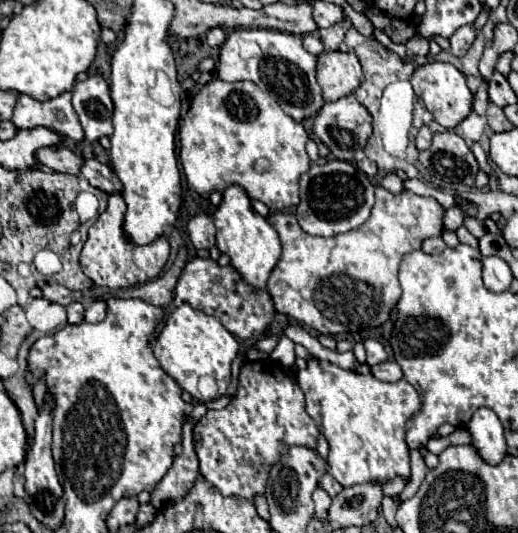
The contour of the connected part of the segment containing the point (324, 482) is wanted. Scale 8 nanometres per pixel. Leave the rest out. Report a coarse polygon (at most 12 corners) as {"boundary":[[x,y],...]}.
{"boundary":[[327,472],[319,480],[319,488],[329,492],[331,498],[343,490]]}

